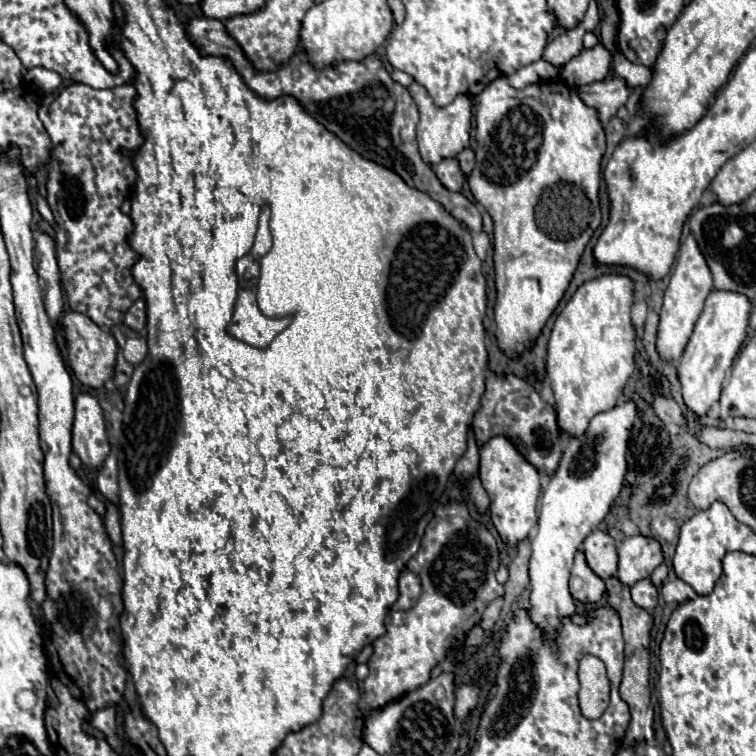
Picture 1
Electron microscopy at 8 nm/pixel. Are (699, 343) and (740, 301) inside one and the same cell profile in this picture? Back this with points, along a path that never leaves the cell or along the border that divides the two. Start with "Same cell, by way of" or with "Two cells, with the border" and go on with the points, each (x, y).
Same cell, by way of (716, 321)

